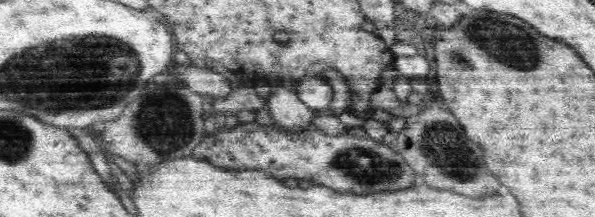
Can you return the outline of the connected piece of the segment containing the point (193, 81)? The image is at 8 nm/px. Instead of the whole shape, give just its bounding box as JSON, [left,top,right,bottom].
[170,64,233,99]

